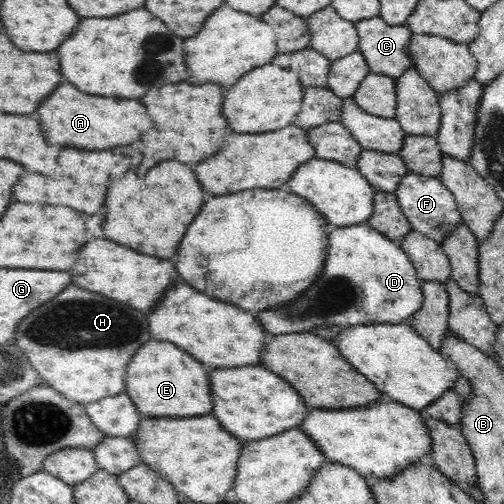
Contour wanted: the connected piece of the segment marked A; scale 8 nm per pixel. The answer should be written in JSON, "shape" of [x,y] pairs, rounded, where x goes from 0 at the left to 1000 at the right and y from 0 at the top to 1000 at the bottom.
{"shape":[[[139,165],[111,171],[111,179],[79,202],[71,226],[91,282],[103,290],[115,286],[175,298],[206,298],[218,290],[262,286],[282,262],[302,254],[302,238],[274,198],[242,198],[226,190],[175,190],[173,185],[151,179]]]}

